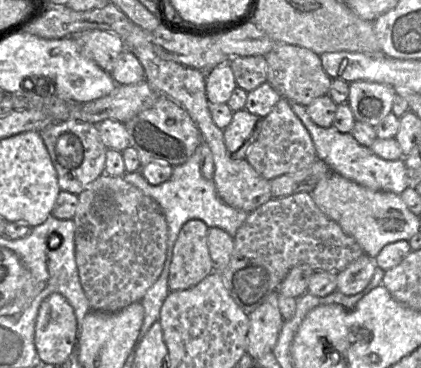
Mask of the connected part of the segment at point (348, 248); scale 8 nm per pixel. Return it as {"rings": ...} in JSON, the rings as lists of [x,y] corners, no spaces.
{"rings":[[[301,192],[294,195],[289,195],[281,198],[272,198],[265,204],[258,207],[256,210],[248,214],[248,217],[246,218],[245,222],[242,224],[242,226],[238,229],[235,237],[234,237],[234,248],[232,251],[232,255],[230,258],[230,261],[228,265],[220,271],[222,275],[222,279],[224,282],[224,285],[226,289],[228,290],[229,294],[233,298],[233,300],[237,303],[237,305],[247,314],[254,311],[258,306],[260,306],[267,297],[277,291],[286,277],[286,275],[289,273],[289,271],[302,264],[309,265],[314,271],[329,271],[329,272],[336,272],[339,273],[343,269],[345,269],[349,264],[354,262],[356,259],[358,259],[360,256],[364,254],[362,248],[359,246],[359,244],[356,242],[354,238],[344,233],[344,231],[341,229],[341,227],[331,219],[329,219],[316,205],[314,202],[311,193],[307,192]]]}

